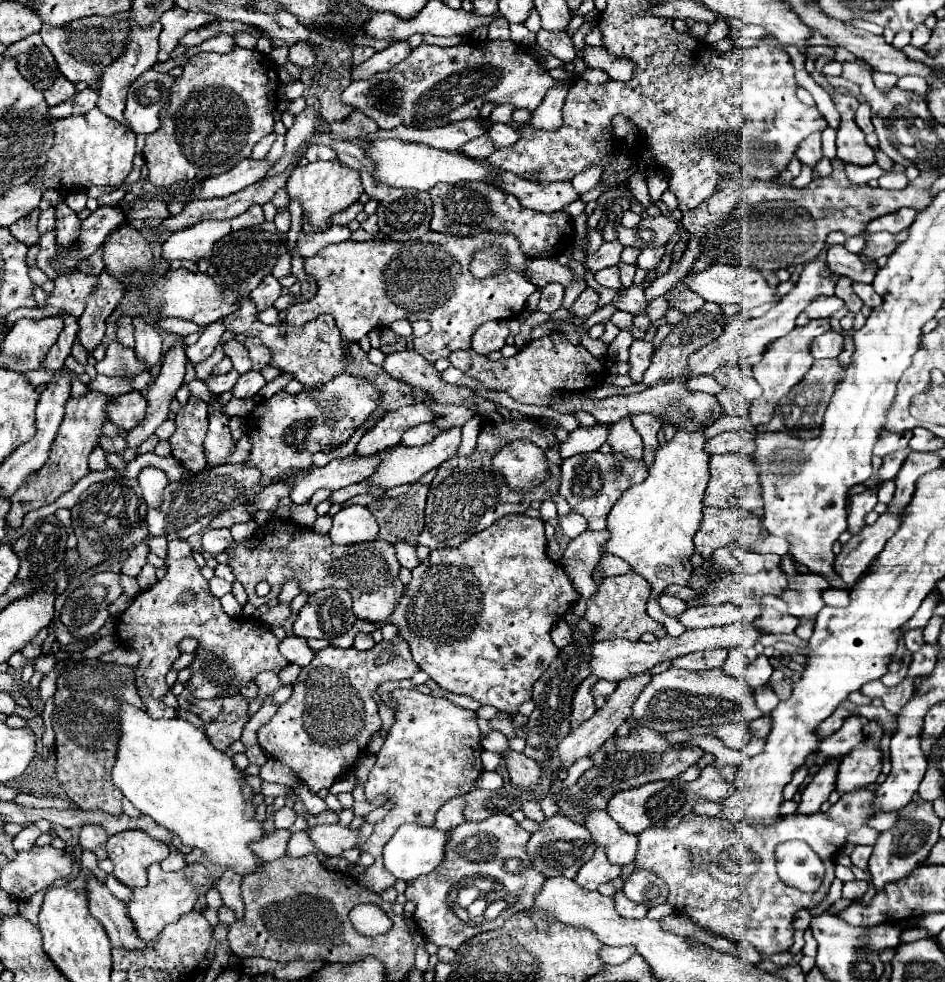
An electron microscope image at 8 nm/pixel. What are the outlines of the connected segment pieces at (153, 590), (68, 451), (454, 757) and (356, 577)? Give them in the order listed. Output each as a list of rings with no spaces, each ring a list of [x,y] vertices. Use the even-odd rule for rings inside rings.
[[[187,540],[169,542],[165,566],[165,578],[141,592],[121,614],[117,626],[117,638],[127,646],[131,640],[131,648],[141,652],[139,666],[143,666],[151,696],[161,700],[165,692],[169,692],[165,676],[171,670],[171,664],[179,658],[177,644],[185,636],[191,636],[199,642],[195,660],[189,666],[191,678],[185,684],[199,700],[235,696],[241,690],[239,686],[255,680],[259,672],[271,670],[277,674],[289,664],[279,652],[279,640],[265,624],[249,618],[231,618],[223,612],[221,602],[209,592],[209,584],[201,576],[201,570],[193,560],[193,548]]]
[[[95,390],[85,392],[81,396],[71,396],[67,400],[65,418],[63,418],[61,428],[57,432],[57,438],[51,446],[49,460],[43,464],[43,468],[39,472],[35,472],[35,476],[31,476],[31,480],[27,480],[27,484],[23,484],[23,488],[19,488],[19,492],[15,492],[15,496],[9,498],[9,502],[11,502],[11,510],[7,514],[7,524],[9,526],[19,528],[21,522],[23,522],[23,516],[27,512],[55,502],[61,494],[71,490],[71,486],[75,482],[79,482],[83,476],[87,476],[91,472],[87,460],[89,460],[89,454],[99,446],[99,440],[103,436],[101,428],[109,420],[107,418],[107,408],[113,400],[115,400],[115,396],[95,392]]]
[[[405,688],[389,692],[389,702],[395,712],[395,722],[387,732],[387,740],[377,754],[375,766],[369,772],[369,780],[365,784],[365,796],[369,802],[383,794],[389,802],[395,804],[387,816],[375,824],[373,834],[361,846],[363,852],[369,852],[375,858],[375,864],[359,876],[359,884],[367,886],[367,890],[375,894],[391,888],[397,880],[385,870],[381,856],[383,844],[387,844],[395,830],[407,822],[433,826],[437,810],[447,800],[477,788],[477,780],[483,774],[481,730],[477,728],[477,714],[473,710],[455,706],[445,698],[425,696]]]
[[[271,520],[265,528],[257,530],[257,536],[249,542],[237,544],[233,542],[227,550],[229,566],[233,568],[235,578],[243,584],[247,598],[253,606],[263,606],[271,598],[277,598],[281,586],[287,578],[297,578],[301,582],[301,590],[315,594],[323,588],[345,588],[355,606],[355,616],[367,622],[385,622],[399,604],[399,596],[403,596],[403,584],[399,580],[401,564],[397,560],[395,546],[377,538],[375,542],[361,542],[349,546],[331,544],[327,534],[317,534],[305,526],[293,522]],[[259,582],[269,582],[271,592],[267,596],[257,596],[255,586]]]

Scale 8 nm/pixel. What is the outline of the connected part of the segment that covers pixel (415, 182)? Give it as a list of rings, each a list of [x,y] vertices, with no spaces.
[[[381,140],[375,142],[367,148],[365,152],[371,160],[377,164],[375,178],[383,184],[389,186],[399,186],[399,188],[413,188],[413,190],[429,190],[437,182],[447,182],[447,184],[457,184],[457,182],[467,182],[467,180],[477,180],[477,182],[491,182],[495,176],[487,172],[481,164],[475,164],[471,158],[459,152],[445,152],[445,150],[435,150],[419,144],[403,144],[401,140]]]

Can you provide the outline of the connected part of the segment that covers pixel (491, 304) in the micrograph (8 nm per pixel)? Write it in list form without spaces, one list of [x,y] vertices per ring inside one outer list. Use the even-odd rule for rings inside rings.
[[[429,230],[425,236],[417,240],[407,242],[393,242],[389,238],[375,238],[369,242],[355,242],[347,240],[341,244],[329,244],[319,254],[305,258],[305,272],[317,280],[319,292],[311,302],[295,304],[285,320],[293,326],[303,326],[305,322],[321,316],[331,314],[337,320],[337,326],[341,334],[349,342],[359,342],[367,332],[373,328],[387,328],[389,324],[405,318],[409,322],[415,320],[429,320],[431,322],[431,334],[415,340],[415,352],[419,352],[425,360],[435,362],[439,358],[447,358],[453,350],[467,350],[471,348],[471,336],[475,330],[489,322],[489,320],[509,320],[517,318],[527,304],[527,298],[537,290],[535,284],[529,282],[525,270],[527,270],[527,256],[519,248],[519,240],[511,234],[501,232],[479,232],[475,236],[449,236],[443,232]],[[479,244],[501,244],[501,248],[507,248],[511,252],[511,268],[507,272],[501,272],[493,278],[475,278],[469,272],[471,252],[479,248]]]

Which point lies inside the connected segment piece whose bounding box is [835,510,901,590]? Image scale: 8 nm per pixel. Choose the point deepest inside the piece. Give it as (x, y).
(855, 556)

